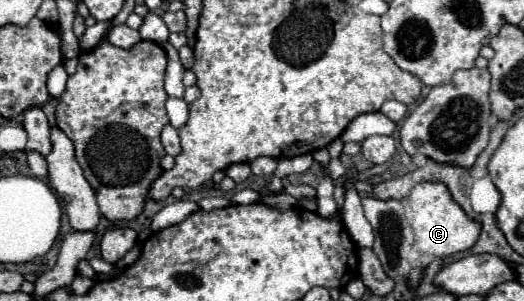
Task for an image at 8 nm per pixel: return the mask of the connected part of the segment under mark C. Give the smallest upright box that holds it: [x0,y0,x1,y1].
[403,183,481,257]

